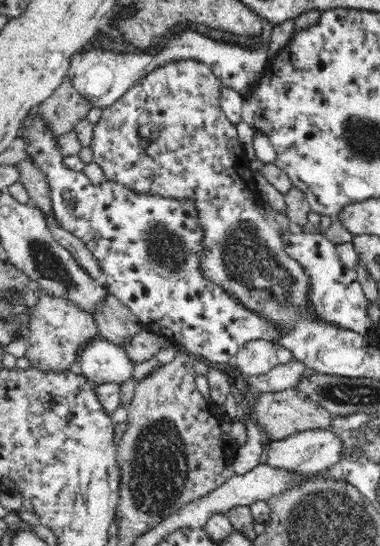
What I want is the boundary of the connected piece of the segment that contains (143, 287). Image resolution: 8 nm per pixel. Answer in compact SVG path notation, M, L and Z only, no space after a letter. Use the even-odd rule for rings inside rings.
M35 111L32 114L29 114L24 120L22 127L20 128L19 138L23 138L23 142L26 144L26 151L32 156L36 165L49 179L50 197L53 203L56 220L65 230L67 230L67 232L77 236L79 240L82 240L87 245L87 248L97 259L98 265L101 266L102 272L104 272L104 283L107 285L107 289L125 306L128 306L130 311L140 322L143 322L143 324L151 324L149 330L152 330L152 333L161 333L161 335L165 335L167 339L177 344L181 350L187 354L201 358L208 364L214 365L232 364L233 359L239 353L239 350L247 342L263 339L275 343L275 340L278 338L278 332L276 332L275 325L273 325L271 321L267 321L265 317L261 317L261 315L257 315L257 313L245 309L239 301L235 301L233 297L229 297L229 294L221 289L221 285L217 285L217 283L205 279L205 275L199 271L199 254L203 252L203 245L201 245L203 231L201 231L201 227L197 225L197 211L195 211L195 205L191 203L191 201L177 201L177 199L165 198L161 197L161 195L139 195L139 193L133 193L129 187L125 187L125 185L121 185L121 183L109 182L107 180L103 181L100 185L91 184L91 181L89 181L89 178L87 178L87 175L85 175L83 171L75 172L63 166L63 155L59 153L59 147L57 147L58 140L56 140L51 135L49 129L43 125L43 121L35 116Z

